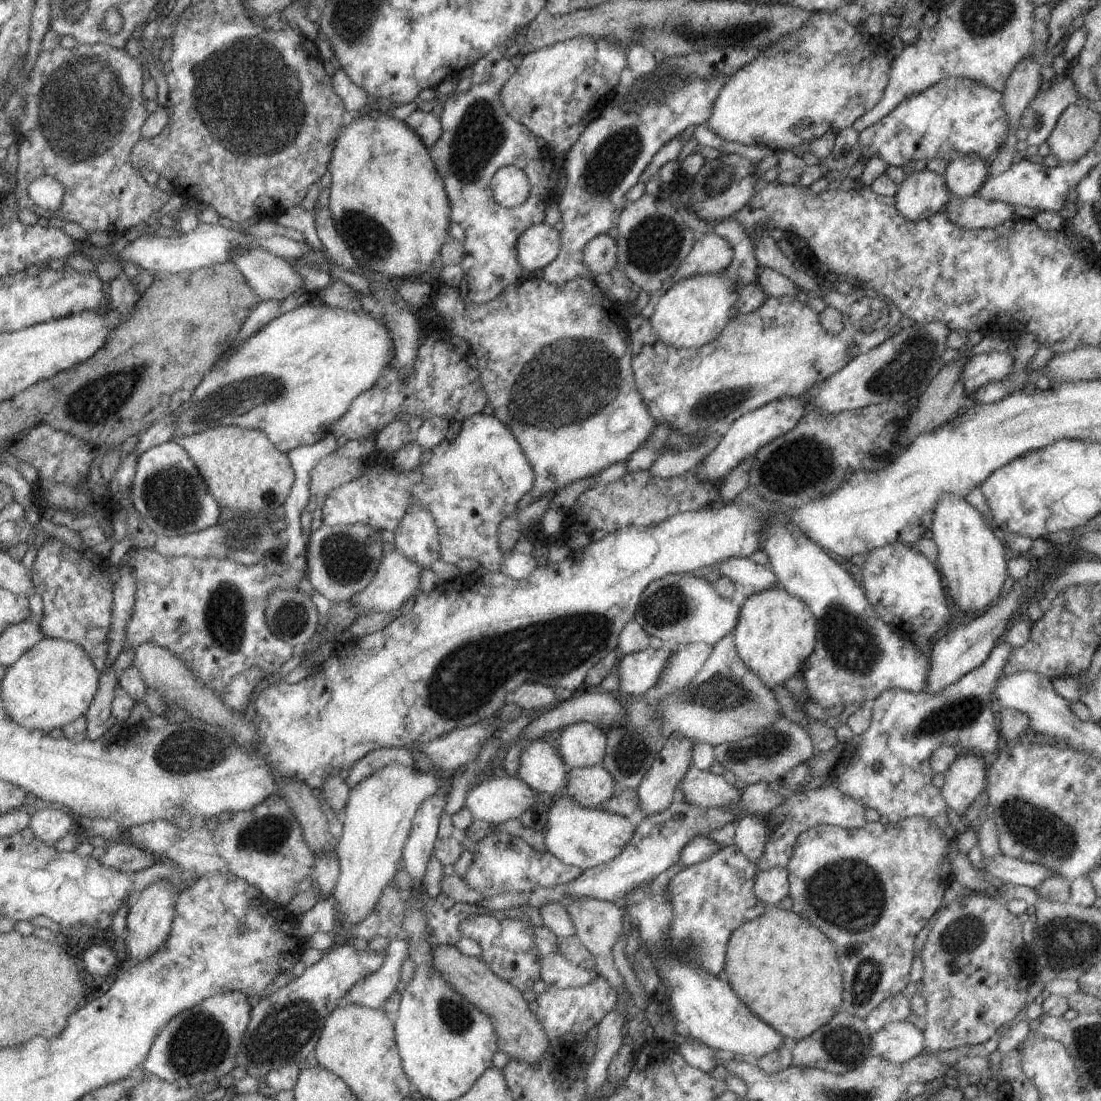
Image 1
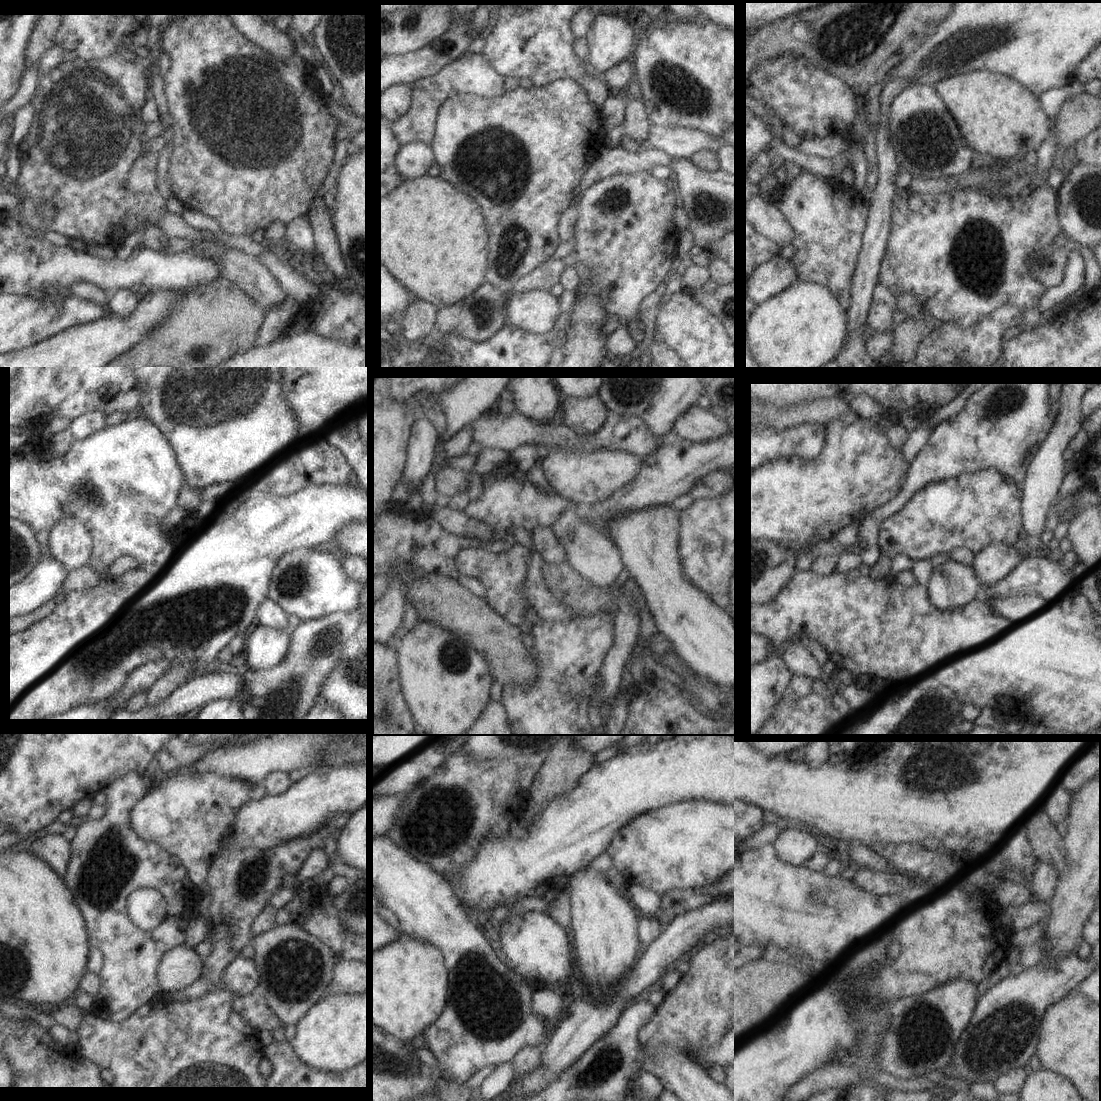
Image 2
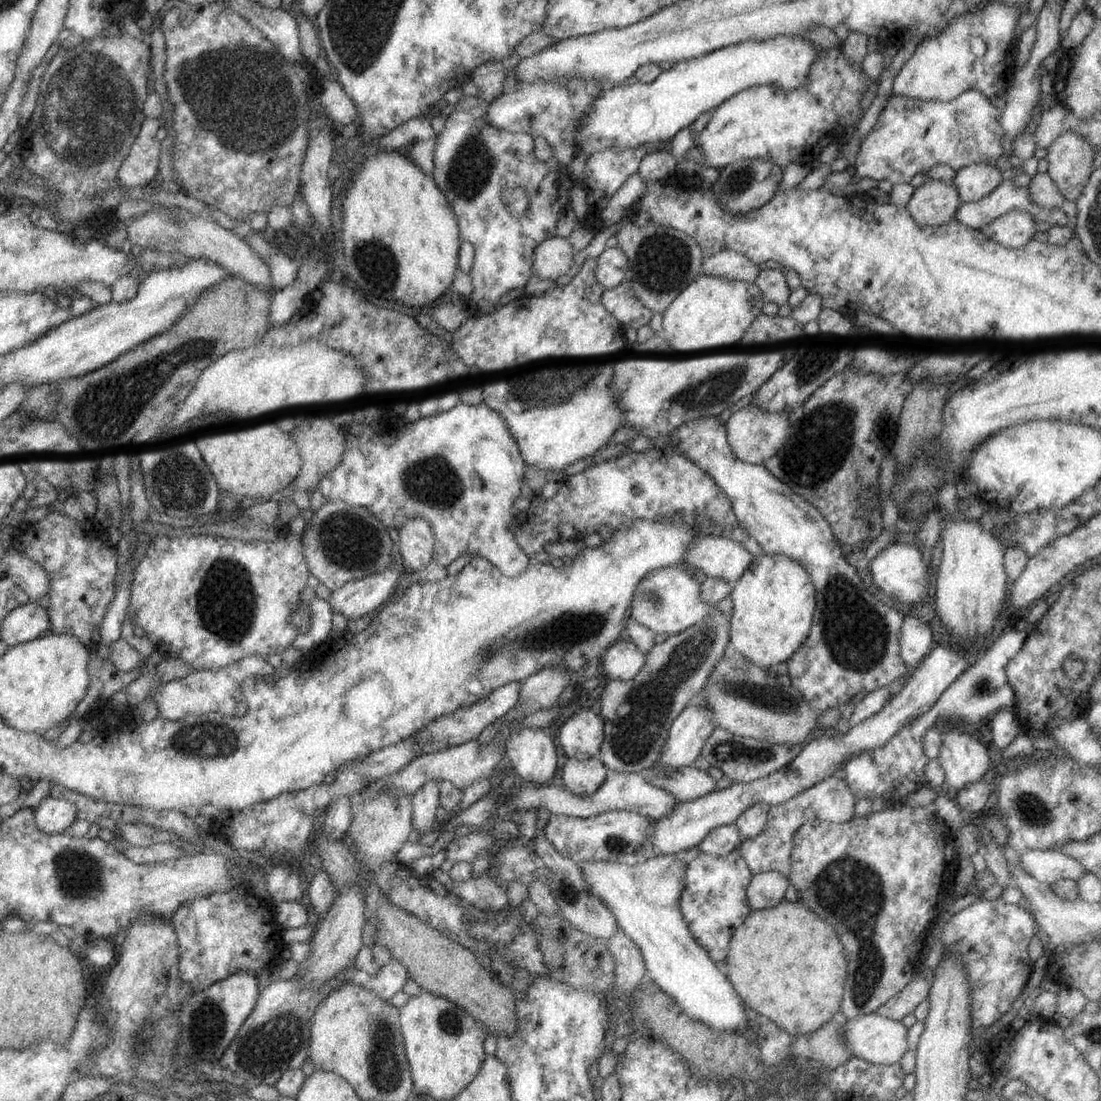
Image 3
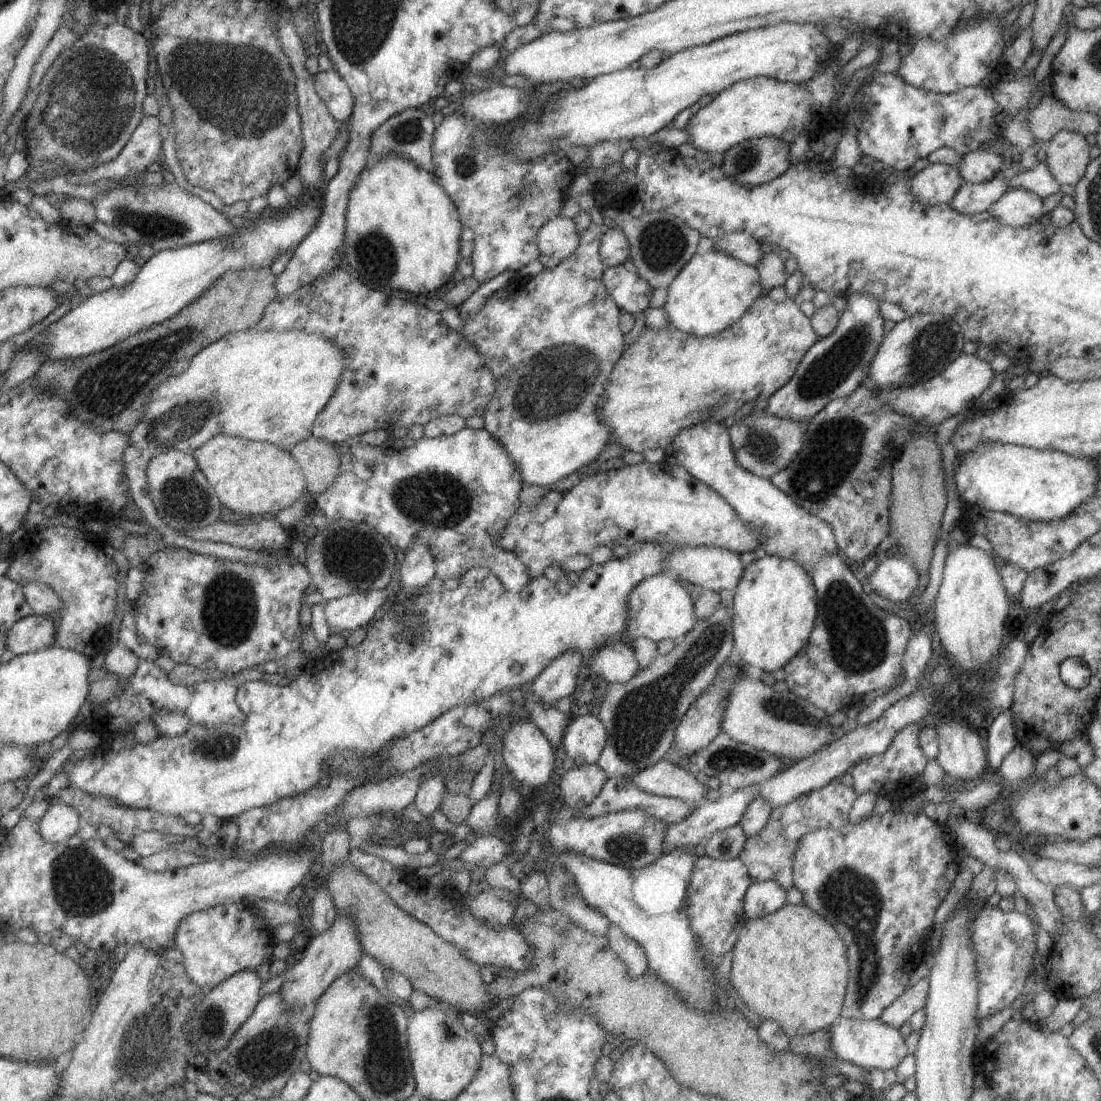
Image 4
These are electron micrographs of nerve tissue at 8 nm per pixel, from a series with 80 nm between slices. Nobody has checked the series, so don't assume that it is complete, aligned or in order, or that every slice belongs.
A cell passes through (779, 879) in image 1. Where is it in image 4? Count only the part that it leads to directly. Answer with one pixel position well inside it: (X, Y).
(762, 898)

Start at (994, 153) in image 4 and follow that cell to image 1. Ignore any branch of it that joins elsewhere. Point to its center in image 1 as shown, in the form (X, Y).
(965, 175)

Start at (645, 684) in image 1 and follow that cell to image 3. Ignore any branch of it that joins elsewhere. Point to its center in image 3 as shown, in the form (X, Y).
(622, 660)

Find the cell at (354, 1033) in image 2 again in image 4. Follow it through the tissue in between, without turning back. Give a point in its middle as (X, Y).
(706, 297)

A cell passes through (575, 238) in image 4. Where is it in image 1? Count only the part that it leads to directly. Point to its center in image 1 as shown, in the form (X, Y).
(538, 246)

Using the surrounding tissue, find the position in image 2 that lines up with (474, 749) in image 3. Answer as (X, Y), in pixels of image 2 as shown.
(469, 383)

